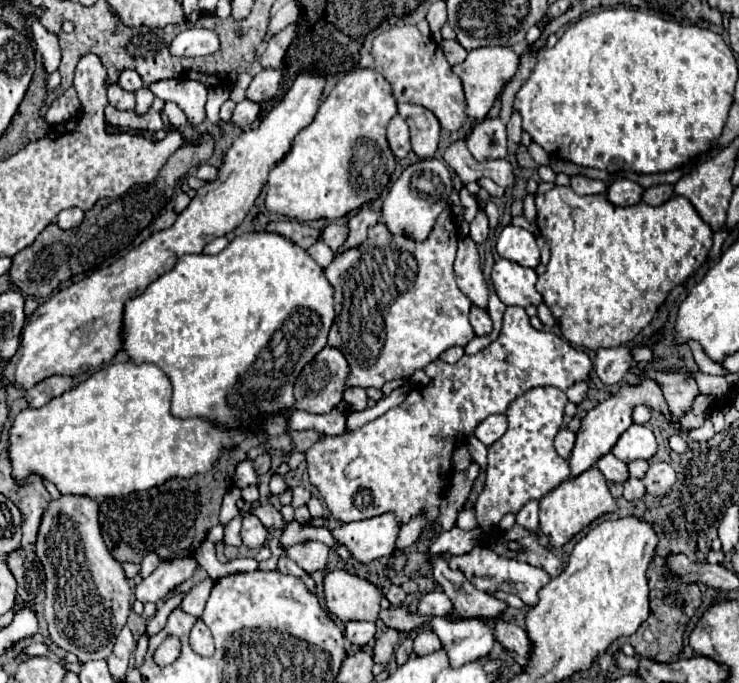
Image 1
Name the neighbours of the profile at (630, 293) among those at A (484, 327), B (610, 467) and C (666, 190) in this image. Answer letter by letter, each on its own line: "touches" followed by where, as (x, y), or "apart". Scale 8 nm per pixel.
A: apart
B: apart
C: touches (656, 205)

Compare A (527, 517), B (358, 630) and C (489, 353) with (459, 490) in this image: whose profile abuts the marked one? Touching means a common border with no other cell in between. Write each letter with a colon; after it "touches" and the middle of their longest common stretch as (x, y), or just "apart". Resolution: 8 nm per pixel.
A: apart
B: apart
C: touches (443, 498)

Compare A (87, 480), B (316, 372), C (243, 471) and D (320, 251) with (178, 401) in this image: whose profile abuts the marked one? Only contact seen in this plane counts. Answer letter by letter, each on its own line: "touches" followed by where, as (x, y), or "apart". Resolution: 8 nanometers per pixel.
A: touches (190, 417)
B: touches (301, 372)
C: apart
D: touches (314, 259)

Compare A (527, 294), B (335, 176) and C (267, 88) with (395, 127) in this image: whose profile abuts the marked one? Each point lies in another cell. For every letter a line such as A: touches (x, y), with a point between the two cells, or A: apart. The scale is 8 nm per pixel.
A: apart
B: touches (387, 140)
C: apart

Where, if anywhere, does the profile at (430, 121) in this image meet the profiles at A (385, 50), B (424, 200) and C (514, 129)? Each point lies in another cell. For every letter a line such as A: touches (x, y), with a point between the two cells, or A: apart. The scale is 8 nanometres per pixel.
A: touches (426, 108)
B: touches (427, 158)
C: apart

